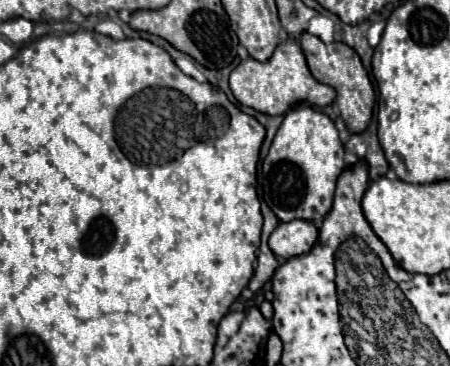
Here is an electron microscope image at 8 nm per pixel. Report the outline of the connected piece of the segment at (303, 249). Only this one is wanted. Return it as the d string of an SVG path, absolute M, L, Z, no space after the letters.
M281 222L269 236L269 248L279 260L289 260L307 254L317 240L313 222Z

